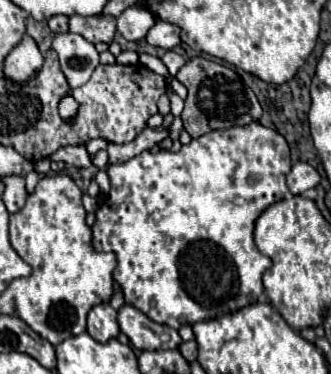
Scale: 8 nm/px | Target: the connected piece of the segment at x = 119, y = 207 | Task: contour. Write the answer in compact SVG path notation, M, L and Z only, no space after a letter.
M250 123L246 127L210 131L202 137L198 137L198 139L192 139L188 145L182 145L182 149L176 151L176 153L172 153L172 151L158 151L158 153L144 151L144 153L132 157L130 161L124 161L124 163L118 163L118 165L108 165L106 173L110 177L112 189L108 193L108 199L96 211L96 223L92 225L92 247L94 247L94 251L112 251L112 253L116 253L118 267L114 271L114 279L122 287L124 301L128 305L140 309L152 321L162 323L162 325L170 325L174 329L180 329L182 325L194 325L198 321L208 321L208 319L212 321L212 319L224 317L228 313L236 313L236 311L256 303L258 297L264 291L262 275L272 265L272 261L266 255L262 255L254 245L254 235L252 235L254 233L254 221L258 219L258 215L268 205L272 205L278 199L288 195L286 175L290 171L290 165L292 165L290 163L290 149L288 149L286 139L270 127L262 127L260 123Z

